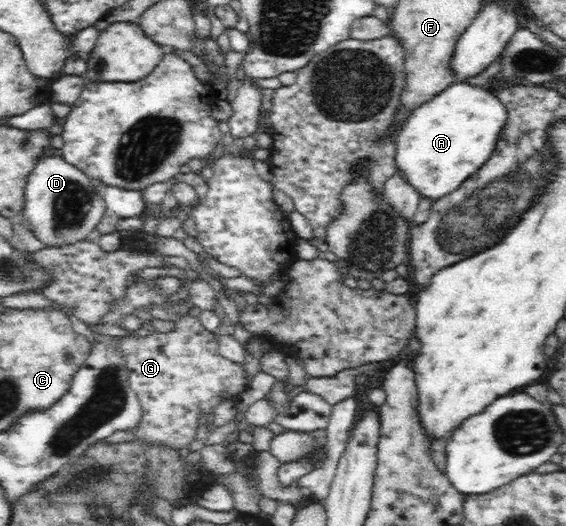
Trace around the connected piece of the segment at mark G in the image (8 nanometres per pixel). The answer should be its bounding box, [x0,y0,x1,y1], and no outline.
[102,311,249,452]

